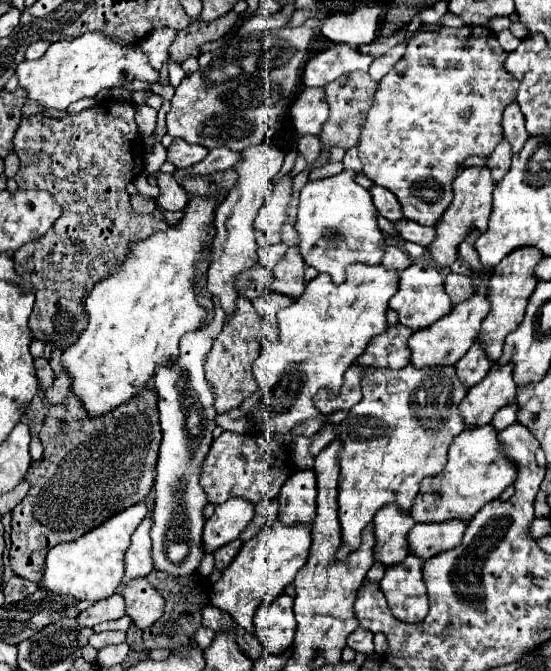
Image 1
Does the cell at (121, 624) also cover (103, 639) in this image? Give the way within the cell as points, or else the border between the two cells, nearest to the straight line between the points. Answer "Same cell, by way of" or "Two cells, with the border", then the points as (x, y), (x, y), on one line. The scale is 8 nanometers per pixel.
Two cells, with the border (95, 634), (100, 634), (100, 632), (109, 631), (126, 633)

